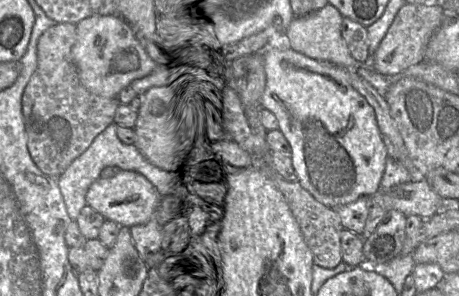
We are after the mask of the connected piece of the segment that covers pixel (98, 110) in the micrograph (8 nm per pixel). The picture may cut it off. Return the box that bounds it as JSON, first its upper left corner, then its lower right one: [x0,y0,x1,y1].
[22,22,120,177]

